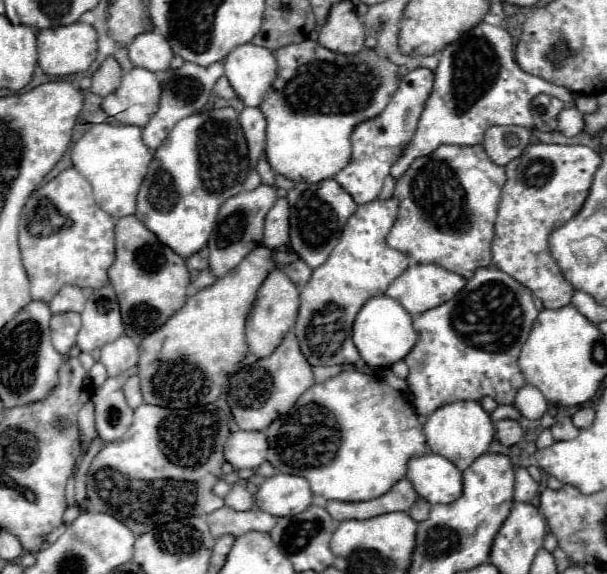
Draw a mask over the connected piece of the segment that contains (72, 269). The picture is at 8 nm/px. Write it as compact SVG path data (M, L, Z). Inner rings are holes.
M74 167L64 169L58 177L36 189L28 197L20 217L20 253L32 285L32 299L48 303L68 283L90 289L104 287L108 283L108 267L114 261L114 225L116 219L94 203L90 183Z

